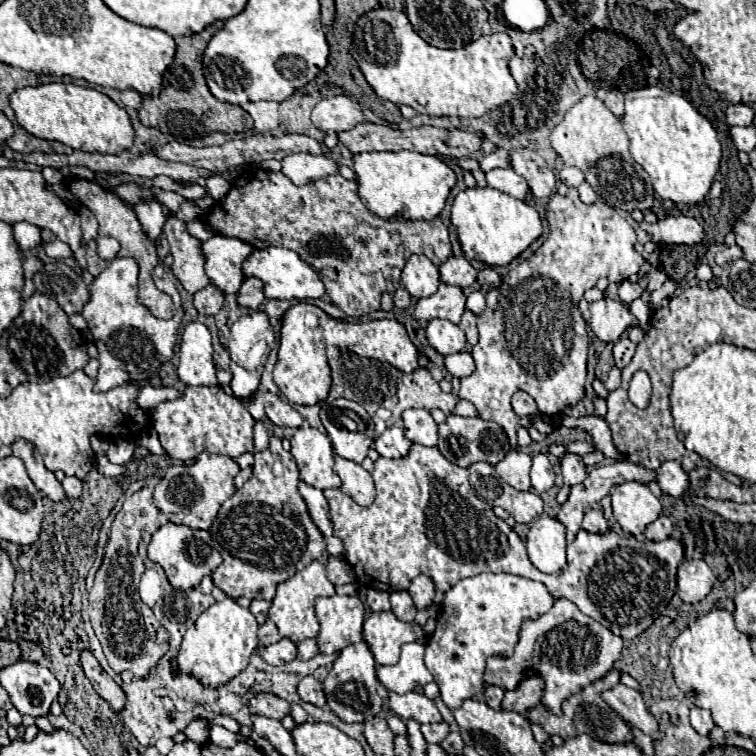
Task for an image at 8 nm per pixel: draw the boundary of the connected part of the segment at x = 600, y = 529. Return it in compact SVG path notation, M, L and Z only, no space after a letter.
M588 509L582 521L582 529L590 531L590 533L606 533L608 531L608 523L602 515L600 509Z

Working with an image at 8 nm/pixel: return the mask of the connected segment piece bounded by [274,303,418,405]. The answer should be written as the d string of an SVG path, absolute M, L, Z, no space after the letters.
M296 303L282 315L280 349L278 349L278 361L274 365L274 383L290 403L316 405L328 397L332 383L326 359L328 345L346 347L348 351L358 351L360 355L368 353L372 355L372 359L386 361L404 373L418 369L418 351L408 339L404 325L400 325L396 319L350 323L330 317L312 303Z

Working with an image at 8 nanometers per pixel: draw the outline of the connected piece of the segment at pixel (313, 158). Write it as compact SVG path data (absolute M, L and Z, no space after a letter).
M292 153L282 159L280 169L294 185L306 185L310 181L322 179L324 175L338 173L338 163L328 159L326 155L308 155L308 153Z

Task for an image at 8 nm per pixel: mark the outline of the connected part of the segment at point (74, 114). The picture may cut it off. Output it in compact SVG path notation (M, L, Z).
M72 83L24 87L10 95L10 107L16 113L18 125L28 133L40 139L64 143L72 149L102 155L120 155L134 143L134 129L126 109L118 107L108 95L90 87L78 87Z

